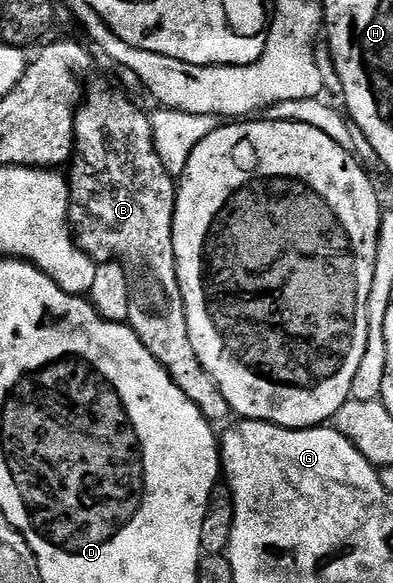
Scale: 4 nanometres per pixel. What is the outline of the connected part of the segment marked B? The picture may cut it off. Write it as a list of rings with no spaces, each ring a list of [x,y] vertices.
[[[95,88],[90,93],[86,93],[83,103],[78,109],[76,122],[73,124],[74,150],[73,159],[70,163],[67,174],[69,181],[69,226],[73,235],[73,240],[77,248],[87,254],[92,260],[98,264],[106,264],[108,262],[116,262],[120,264],[126,274],[128,282],[129,294],[129,318],[128,325],[135,330],[135,334],[143,342],[143,346],[148,352],[156,358],[157,361],[167,370],[172,381],[179,386],[179,390],[187,395],[191,402],[195,402],[197,408],[204,414],[206,420],[213,424],[219,424],[219,421],[230,417],[229,404],[223,398],[223,394],[217,388],[217,384],[211,377],[206,374],[202,368],[202,364],[195,354],[194,346],[191,345],[191,338],[187,334],[187,314],[185,313],[185,303],[182,298],[182,290],[178,282],[178,272],[175,266],[174,254],[174,238],[173,238],[173,218],[174,218],[174,202],[176,200],[176,181],[174,177],[166,170],[162,164],[162,160],[157,155],[153,147],[153,124],[152,119],[146,116],[134,105],[132,99],[129,99],[124,93],[117,94],[105,90],[103,88]]]

